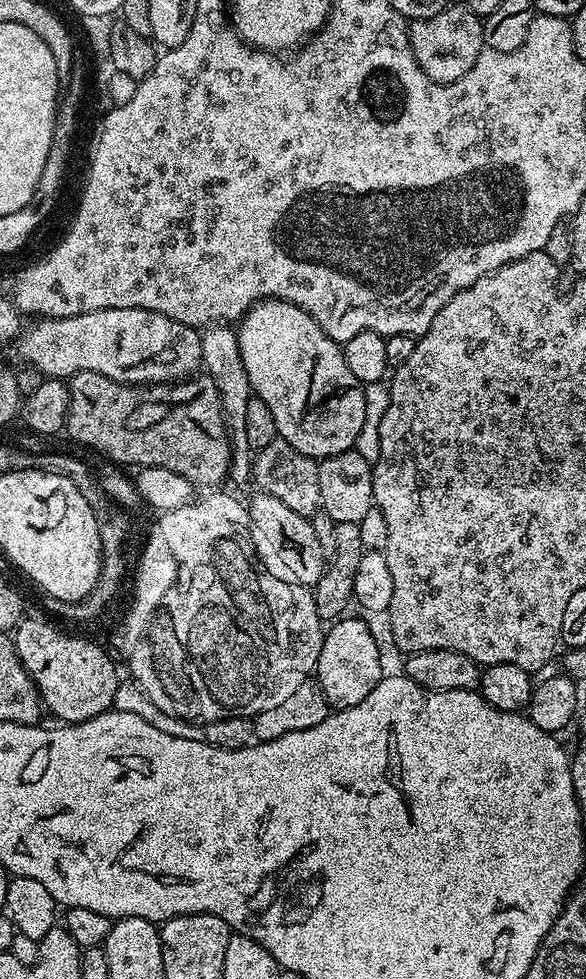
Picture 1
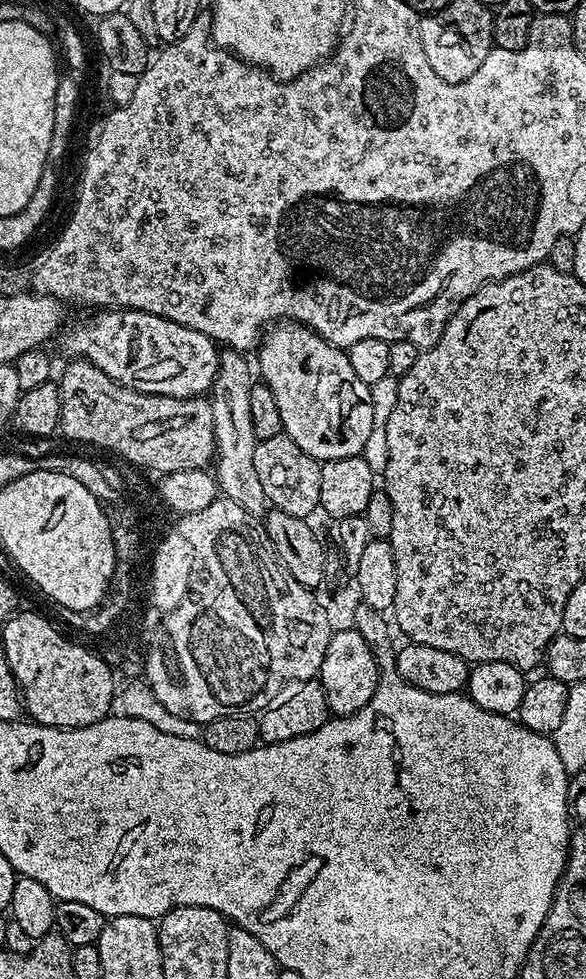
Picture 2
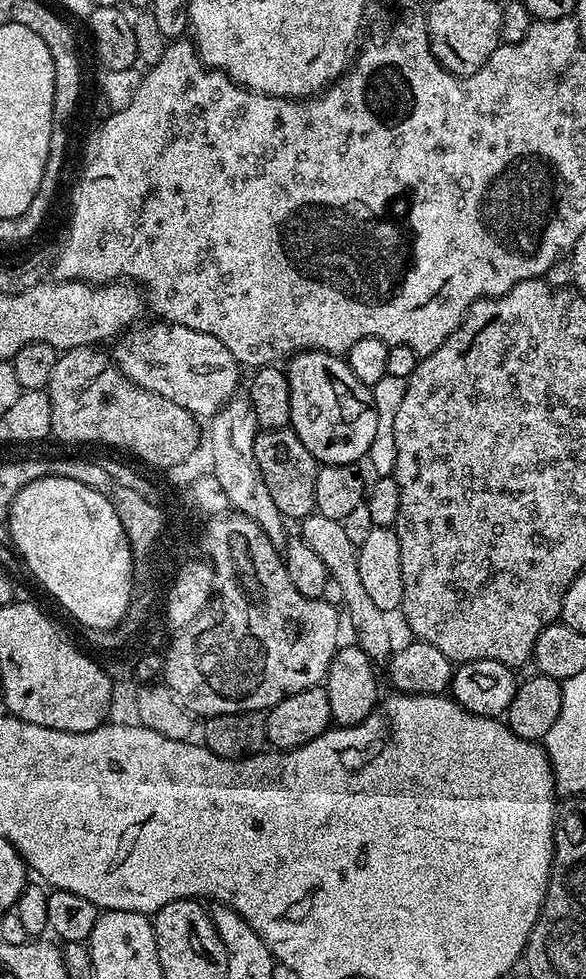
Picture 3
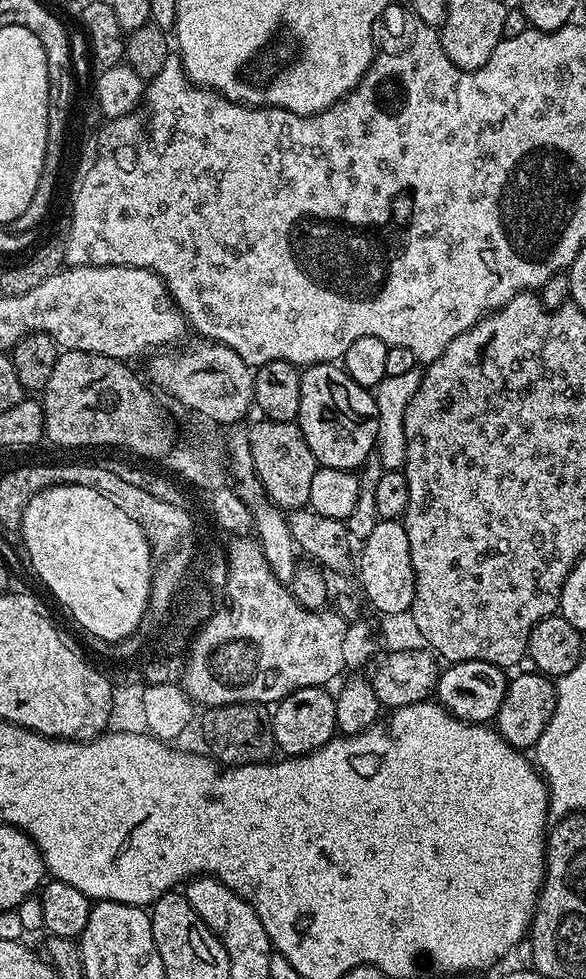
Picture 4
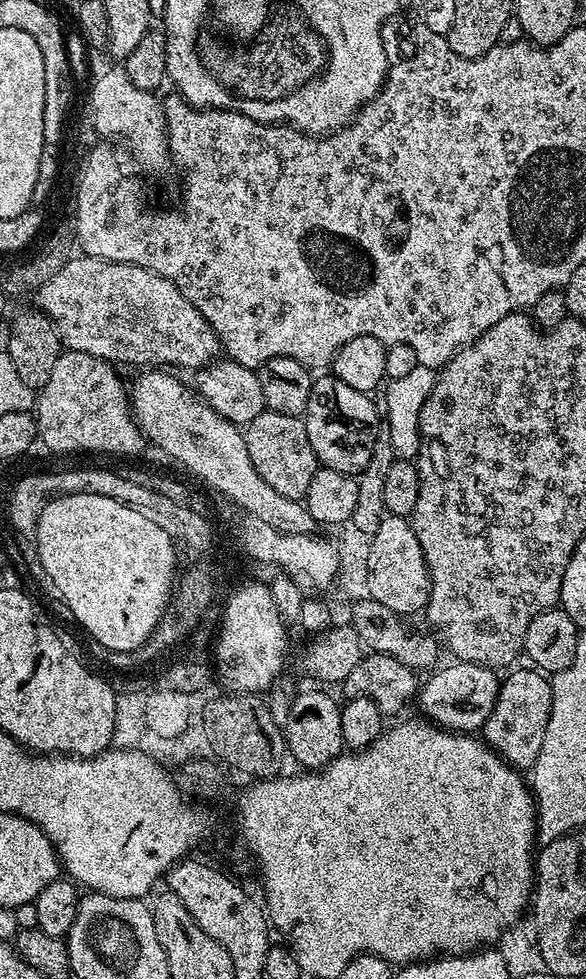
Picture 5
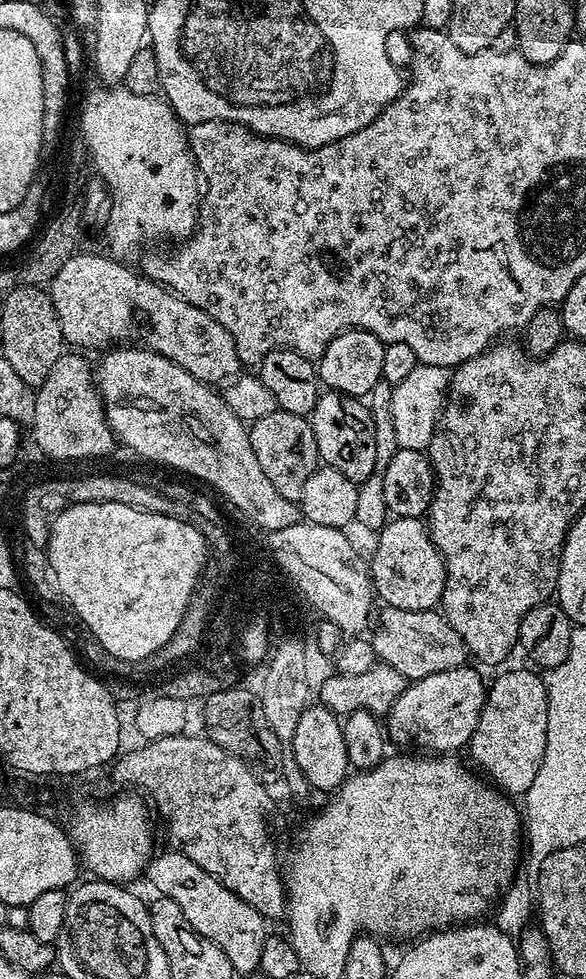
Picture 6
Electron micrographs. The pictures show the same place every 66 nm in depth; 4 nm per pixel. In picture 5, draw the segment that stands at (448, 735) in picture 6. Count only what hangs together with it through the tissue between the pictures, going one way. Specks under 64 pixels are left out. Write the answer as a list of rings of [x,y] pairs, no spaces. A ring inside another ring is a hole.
[[[453,661],[426,680],[418,693],[418,705],[429,721],[448,731],[472,734],[483,729],[500,689],[499,675],[481,664]]]

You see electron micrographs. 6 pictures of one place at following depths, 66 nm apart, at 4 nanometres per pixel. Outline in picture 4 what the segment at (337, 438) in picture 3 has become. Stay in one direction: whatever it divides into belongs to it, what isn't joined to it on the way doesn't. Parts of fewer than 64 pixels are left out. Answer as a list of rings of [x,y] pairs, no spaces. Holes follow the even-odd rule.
[[[339,363],[309,364],[301,371],[302,402],[296,420],[317,465],[359,469],[373,455],[378,438],[378,406],[369,389],[358,386]]]

